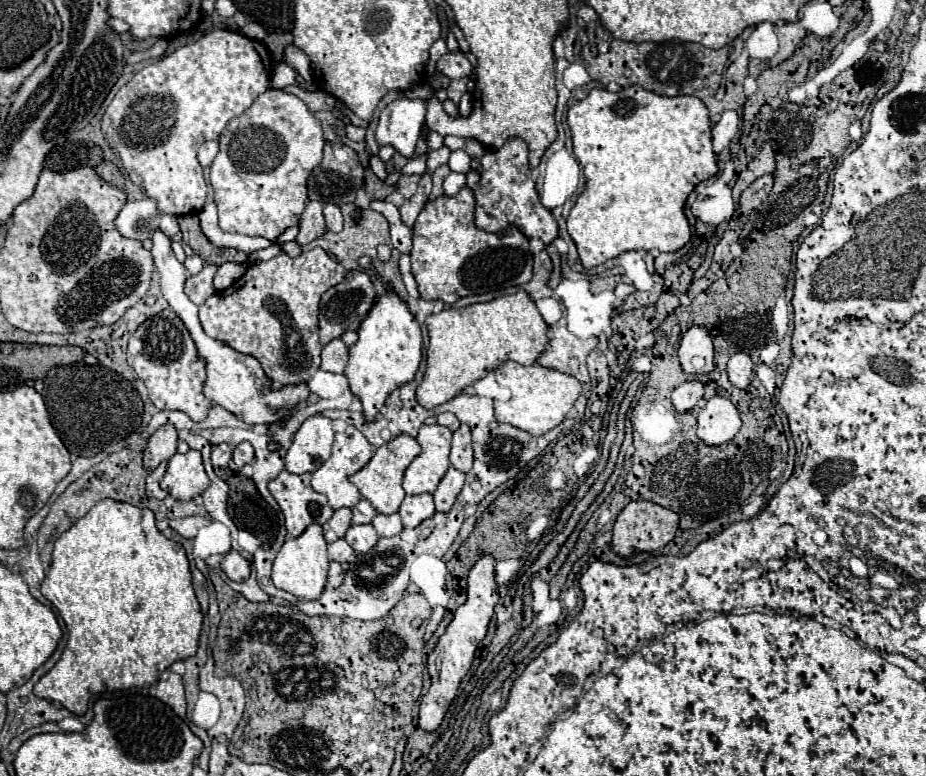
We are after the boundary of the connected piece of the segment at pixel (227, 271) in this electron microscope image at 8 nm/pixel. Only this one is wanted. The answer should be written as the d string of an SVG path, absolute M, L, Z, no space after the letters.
M229 261L229 263L219 265L217 275L215 275L215 289L217 289L217 291L227 289L227 287L233 285L245 271L247 271L247 265L245 265L243 261Z

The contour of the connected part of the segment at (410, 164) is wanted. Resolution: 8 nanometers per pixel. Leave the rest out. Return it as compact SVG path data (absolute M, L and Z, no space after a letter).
M413 157L413 159L409 159L403 169L405 169L405 173L409 173L409 175L411 175L411 173L423 175L423 171L427 169L427 167L425 167L425 157Z

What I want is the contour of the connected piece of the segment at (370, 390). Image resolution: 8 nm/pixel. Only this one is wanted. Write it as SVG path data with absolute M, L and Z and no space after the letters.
M389 289L387 295L383 295L375 301L373 309L365 317L365 321L361 323L359 339L357 339L355 345L349 347L349 361L347 361L347 367L345 367L345 377L349 379L351 393L363 403L363 415L365 415L367 421L375 419L379 415L381 407L385 405L385 401L387 401L387 397L391 395L393 389L397 389L397 387L415 379L415 373L417 373L419 363L421 363L421 349L423 349L423 343L421 343L419 323L415 321L415 317L407 309L407 305Z

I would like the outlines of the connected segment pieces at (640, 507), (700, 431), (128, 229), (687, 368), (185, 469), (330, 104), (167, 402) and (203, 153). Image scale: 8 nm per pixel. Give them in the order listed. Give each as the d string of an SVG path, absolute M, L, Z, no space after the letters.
M631 501L617 517L615 521L615 527L613 527L613 535L611 535L611 549L621 555L623 559L629 559L631 557L631 549L643 553L643 551L659 551L663 549L673 537L675 537L675 531L679 527L679 517L661 507L661 505L655 505L651 501Z
M713 397L697 417L697 437L705 445L729 443L741 429L741 417L735 405L725 397Z
M149 197L129 201L117 215L115 225L123 237L137 241L149 239L155 231L163 231L167 237L173 237L179 231L177 217L157 211L157 201Z
M691 327L681 337L679 347L679 361L685 373L709 373L713 371L713 339L703 327Z
M189 449L185 455L175 453L169 459L165 477L161 479L161 487L177 501L193 499L195 495L203 493L209 483L211 481L203 469L201 453L195 449Z
M296 85L286 87L284 91L292 93L302 101L305 101L309 110L313 113L318 111L331 111L335 106L335 97L331 97L331 95L329 95L329 93L325 93L325 91L309 93L309 91L306 91Z
M165 309L153 319L147 319L131 335L127 347L127 363L147 385L149 397L157 409L183 411L193 421L203 421L207 417L211 409L211 401L203 395L205 363L199 359L197 347L189 331L171 309Z
M205 141L205 143L199 147L199 151L197 151L197 159L199 159L201 167L209 167L209 165L213 163L217 151L219 151L219 143L217 143L217 141Z

